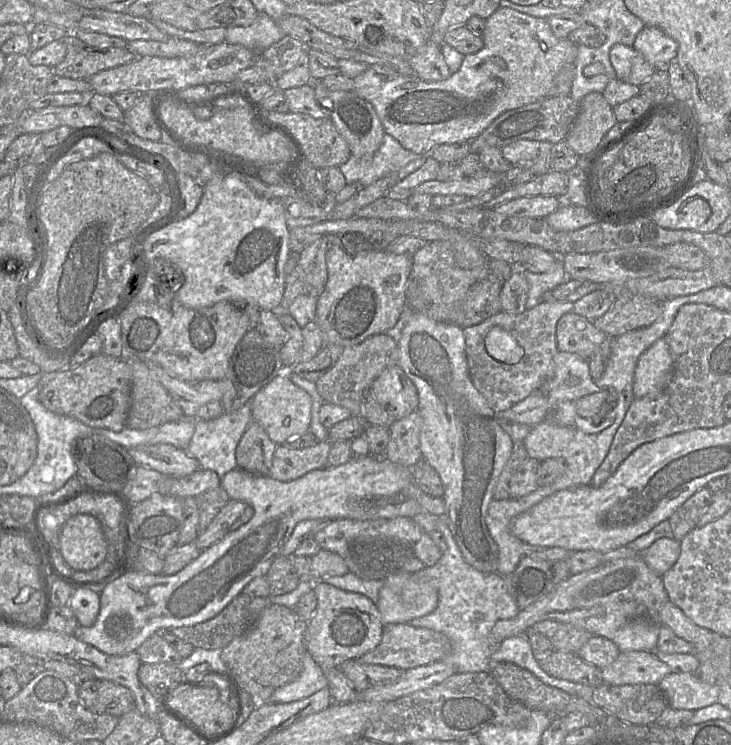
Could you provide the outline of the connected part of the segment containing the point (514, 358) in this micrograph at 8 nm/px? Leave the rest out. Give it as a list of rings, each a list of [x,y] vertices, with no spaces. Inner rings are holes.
[[[499,326],[489,331],[485,338],[485,347],[490,356],[506,364],[518,363],[524,355],[524,350],[516,339]]]

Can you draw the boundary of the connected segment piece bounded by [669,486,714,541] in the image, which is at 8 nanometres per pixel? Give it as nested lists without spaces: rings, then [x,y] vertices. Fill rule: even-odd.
[[[708,486],[701,488],[689,497],[669,518],[673,538],[681,541],[697,526],[704,511],[710,505],[714,493]]]

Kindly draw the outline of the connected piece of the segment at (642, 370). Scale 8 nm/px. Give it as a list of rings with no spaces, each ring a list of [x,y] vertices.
[[[665,337],[656,340],[638,359],[633,394],[643,397],[662,391],[673,374],[673,359]]]

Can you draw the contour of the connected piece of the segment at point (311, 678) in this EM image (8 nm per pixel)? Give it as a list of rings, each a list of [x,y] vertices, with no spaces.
[[[306,651],[303,655],[303,668],[300,676],[293,682],[276,688],[268,702],[290,703],[307,698],[327,687],[324,671]]]

